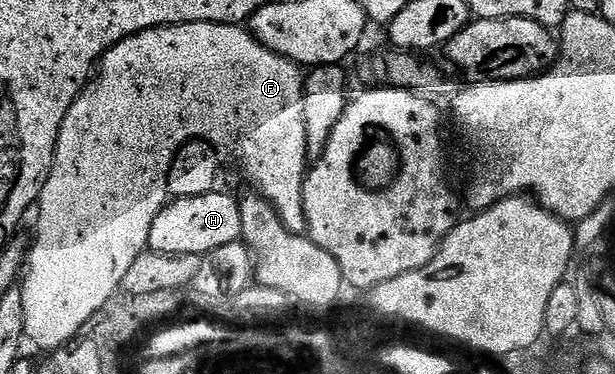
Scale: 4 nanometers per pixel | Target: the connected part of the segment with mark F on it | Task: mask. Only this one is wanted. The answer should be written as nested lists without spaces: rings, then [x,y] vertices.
[[[181,22],[177,26],[156,26],[150,30],[132,34],[130,38],[125,38],[119,44],[112,46],[105,57],[101,59],[99,69],[92,75],[88,87],[82,90],[81,95],[75,100],[75,104],[71,104],[71,108],[63,120],[53,157],[53,167],[35,207],[37,235],[34,236],[33,242],[31,238],[31,245],[27,250],[27,269],[23,274],[23,287],[20,289],[26,339],[30,343],[33,341],[41,350],[54,352],[74,341],[81,334],[80,330],[85,325],[88,327],[118,297],[123,284],[123,276],[127,276],[131,264],[135,264],[137,257],[145,253],[148,247],[151,224],[155,224],[155,216],[159,216],[159,212],[170,201],[169,173],[171,172],[171,164],[175,160],[179,148],[183,148],[183,144],[188,142],[198,140],[210,142],[222,155],[228,156],[230,154],[241,165],[242,176],[253,185],[250,187],[277,209],[277,214],[283,220],[285,227],[292,234],[305,234],[309,225],[303,208],[303,192],[301,190],[305,187],[307,163],[310,161],[309,145],[311,145],[311,139],[307,132],[307,120],[303,118],[305,80],[306,75],[298,63],[268,50],[241,24]]]

